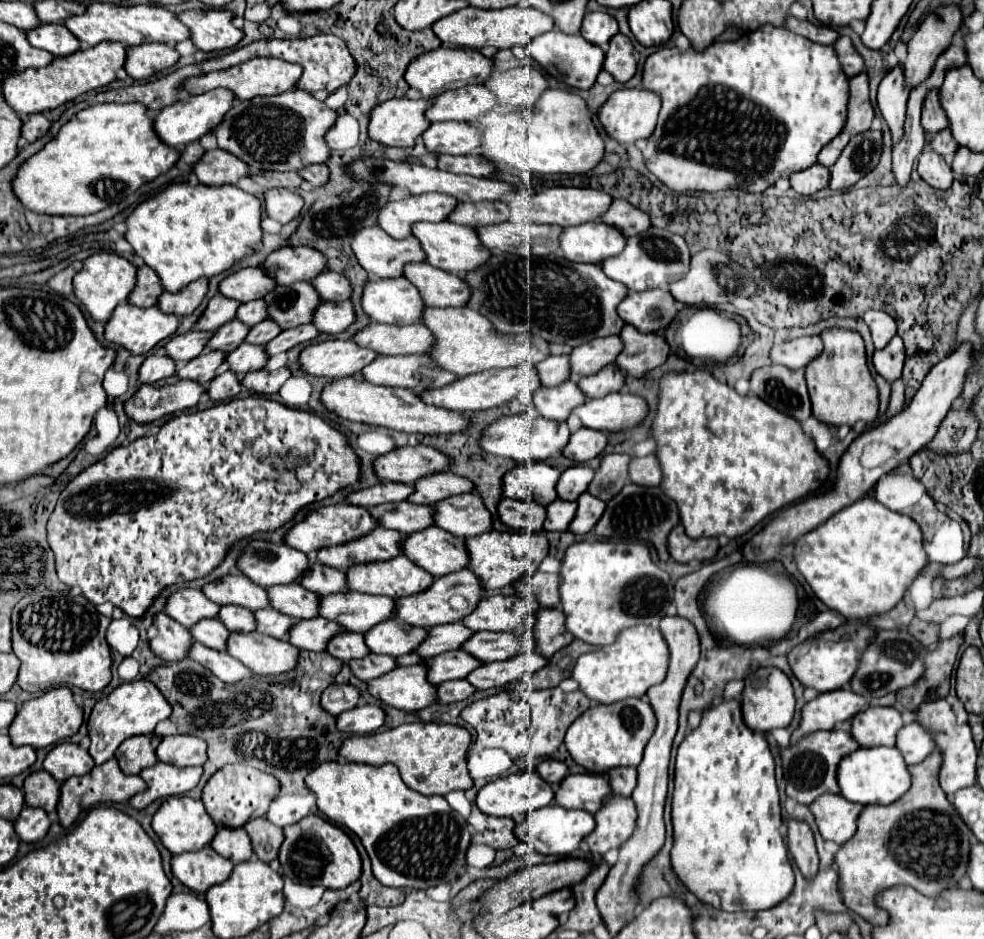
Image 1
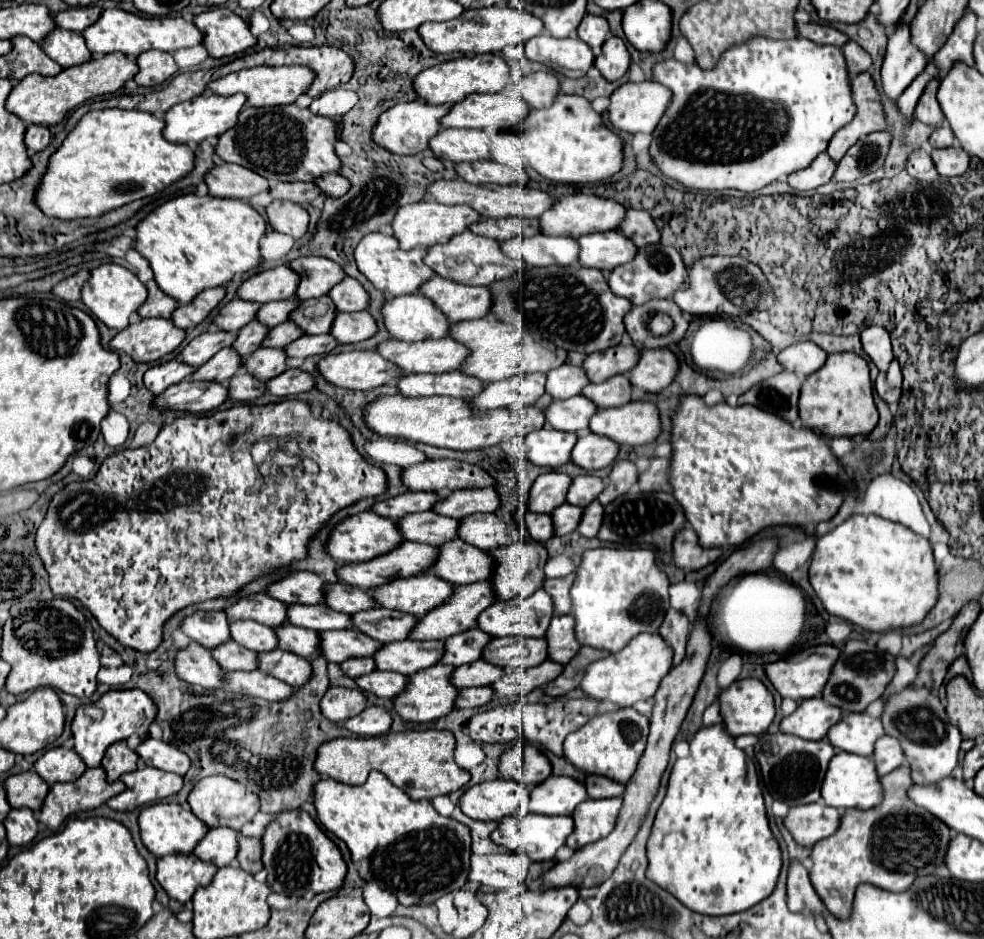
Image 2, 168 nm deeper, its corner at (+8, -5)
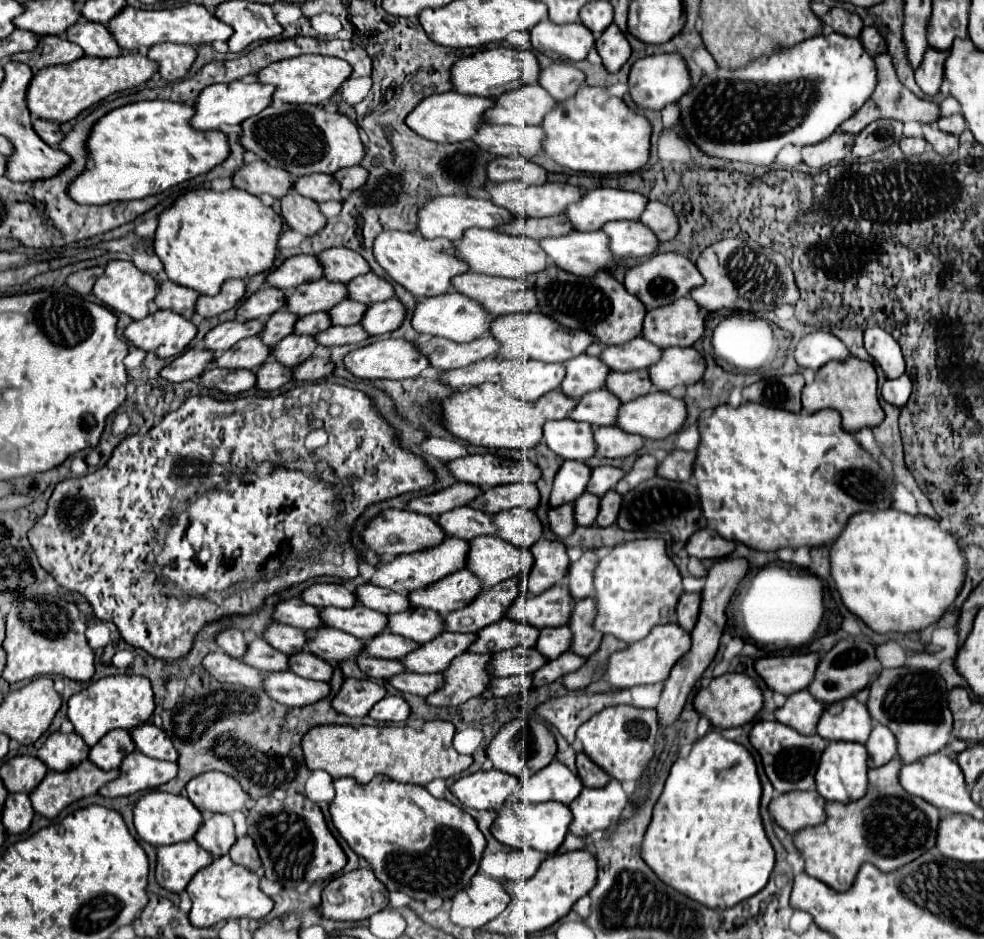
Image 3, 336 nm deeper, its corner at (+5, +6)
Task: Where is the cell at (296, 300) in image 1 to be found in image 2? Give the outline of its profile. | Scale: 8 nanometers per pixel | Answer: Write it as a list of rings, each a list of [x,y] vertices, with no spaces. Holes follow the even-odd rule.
[[[328,295],[300,301],[288,321],[296,323],[306,333],[328,333],[336,307]]]

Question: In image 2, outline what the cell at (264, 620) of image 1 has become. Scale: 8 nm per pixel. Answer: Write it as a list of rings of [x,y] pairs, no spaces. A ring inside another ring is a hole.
[[[282,623],[274,627],[274,633],[278,637],[278,647],[290,653],[296,653],[300,657],[318,655],[318,633],[312,629],[296,627],[292,623]]]

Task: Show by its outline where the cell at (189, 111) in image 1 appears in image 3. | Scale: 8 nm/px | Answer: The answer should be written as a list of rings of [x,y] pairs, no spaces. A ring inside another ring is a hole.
[[[231,82],[231,84],[215,84],[205,88],[195,104],[197,116],[193,116],[193,126],[199,130],[217,130],[221,124],[241,124],[243,120],[257,116],[271,104],[275,88],[261,82]]]

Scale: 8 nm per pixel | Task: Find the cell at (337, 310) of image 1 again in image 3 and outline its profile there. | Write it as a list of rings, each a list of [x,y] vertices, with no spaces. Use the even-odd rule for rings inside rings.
[[[391,298],[387,302],[375,302],[367,308],[367,316],[363,316],[361,326],[373,334],[373,336],[381,336],[387,332],[397,330],[405,320],[405,306],[397,300]]]

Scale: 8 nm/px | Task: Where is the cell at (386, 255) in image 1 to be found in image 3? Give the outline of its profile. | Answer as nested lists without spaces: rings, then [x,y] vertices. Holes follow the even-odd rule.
[[[389,230],[381,232],[375,240],[373,254],[377,262],[387,270],[387,274],[405,286],[415,298],[431,298],[431,296],[441,296],[453,290],[451,278],[465,274],[469,266],[457,258],[455,254],[455,244],[447,238],[423,238],[419,232],[399,232],[399,230]]]

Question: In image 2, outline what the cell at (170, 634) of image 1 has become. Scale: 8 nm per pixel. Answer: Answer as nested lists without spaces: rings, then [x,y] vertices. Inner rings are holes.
[[[190,643],[188,647],[176,651],[174,669],[176,675],[186,683],[208,687],[208,689],[220,687],[222,667],[216,665],[210,651],[206,647],[200,647],[198,643]]]

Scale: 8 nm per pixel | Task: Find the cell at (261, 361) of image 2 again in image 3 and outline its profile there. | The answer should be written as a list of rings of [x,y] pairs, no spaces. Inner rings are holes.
[[[291,334],[283,338],[275,348],[273,348],[273,358],[279,360],[281,364],[287,364],[289,368],[299,366],[307,358],[311,358],[313,350],[317,348],[315,336],[305,336],[305,334]]]

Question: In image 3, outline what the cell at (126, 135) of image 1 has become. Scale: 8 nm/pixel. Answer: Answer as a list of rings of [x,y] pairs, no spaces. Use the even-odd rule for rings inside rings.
[[[151,100],[151,102],[135,102],[121,106],[107,116],[103,116],[95,126],[87,142],[89,164],[87,170],[69,186],[69,196],[73,196],[79,204],[107,204],[107,202],[123,202],[145,198],[153,194],[161,194],[163,190],[183,184],[199,174],[207,174],[221,162],[225,162],[231,154],[229,138],[221,130],[201,132],[191,126],[191,118],[195,116],[195,108],[191,104],[171,102],[171,100]]]

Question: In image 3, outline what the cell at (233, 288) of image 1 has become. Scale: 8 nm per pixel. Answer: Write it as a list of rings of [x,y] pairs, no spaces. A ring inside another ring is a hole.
[[[299,254],[299,256],[287,258],[279,268],[269,272],[267,282],[271,286],[283,288],[283,290],[293,290],[305,282],[313,282],[313,280],[321,280],[321,278],[323,278],[323,266],[321,266],[319,258]]]

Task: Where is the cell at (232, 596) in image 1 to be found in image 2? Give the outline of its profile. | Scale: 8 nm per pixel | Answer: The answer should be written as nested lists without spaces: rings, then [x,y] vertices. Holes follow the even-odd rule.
[[[252,593],[228,605],[224,613],[230,619],[252,619],[268,627],[286,623],[286,605],[266,593]]]

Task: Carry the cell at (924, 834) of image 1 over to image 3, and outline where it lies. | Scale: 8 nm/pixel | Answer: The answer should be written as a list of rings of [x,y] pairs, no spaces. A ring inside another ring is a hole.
[[[895,756],[885,766],[871,768],[869,770],[869,786],[867,794],[859,800],[853,800],[849,804],[837,804],[837,802],[827,802],[825,812],[827,818],[819,826],[803,828],[793,836],[793,844],[799,850],[801,858],[805,860],[805,872],[813,878],[819,878],[821,882],[827,882],[833,890],[845,892],[851,888],[855,874],[863,862],[875,864],[883,872],[893,872],[895,868],[901,868],[903,864],[909,864],[923,852],[931,850],[935,846],[935,836],[937,836],[937,824],[939,824],[939,810],[925,802],[923,798],[907,794],[901,784],[899,784],[899,768],[901,760]]]

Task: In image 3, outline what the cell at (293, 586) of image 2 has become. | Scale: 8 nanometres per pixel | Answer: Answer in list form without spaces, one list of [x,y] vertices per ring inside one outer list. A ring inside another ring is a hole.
[[[313,584],[303,592],[303,602],[317,608],[353,608],[357,596],[343,584]]]

